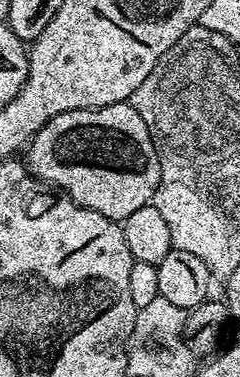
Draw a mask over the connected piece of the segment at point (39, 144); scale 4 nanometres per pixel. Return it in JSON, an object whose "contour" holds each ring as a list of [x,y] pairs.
{"contour":[[[128,101],[56,115],[32,138],[27,155],[26,166],[33,175],[45,184],[53,183],[48,185],[59,189],[74,202],[89,207],[91,211],[102,213],[102,217],[107,219],[122,221],[137,209],[149,206],[155,200],[160,184],[160,162],[150,137],[150,129]]]}

